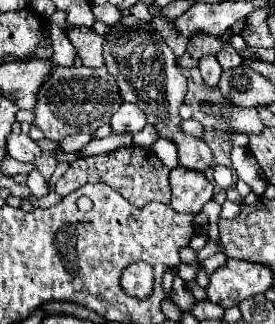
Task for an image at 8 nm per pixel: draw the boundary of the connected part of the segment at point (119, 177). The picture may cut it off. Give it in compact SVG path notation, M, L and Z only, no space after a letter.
M122 147L110 153L102 155L92 155L92 157L82 157L74 163L70 163L68 171L58 179L54 191L62 197L70 195L78 187L86 183L106 183L114 191L118 191L124 199L128 199L136 207L144 207L146 203L160 201L160 203L170 203L170 183L168 183L168 167L152 153L152 149L144 147Z

